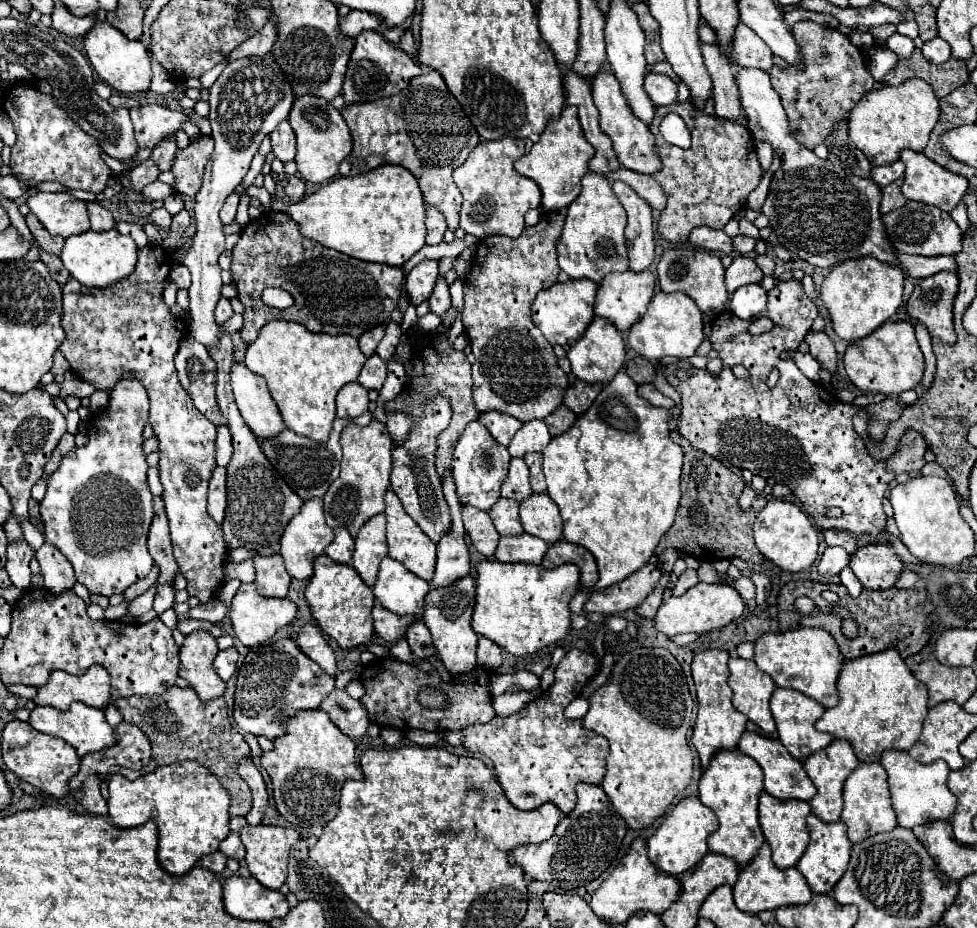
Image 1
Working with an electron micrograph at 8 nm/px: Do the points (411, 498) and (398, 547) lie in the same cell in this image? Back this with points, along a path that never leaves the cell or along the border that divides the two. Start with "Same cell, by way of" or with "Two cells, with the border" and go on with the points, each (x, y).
Two cells, with the border (390, 488), (399, 497), (405, 511), (416, 521), (416, 524), (423, 530), (423, 533), (436, 544)

